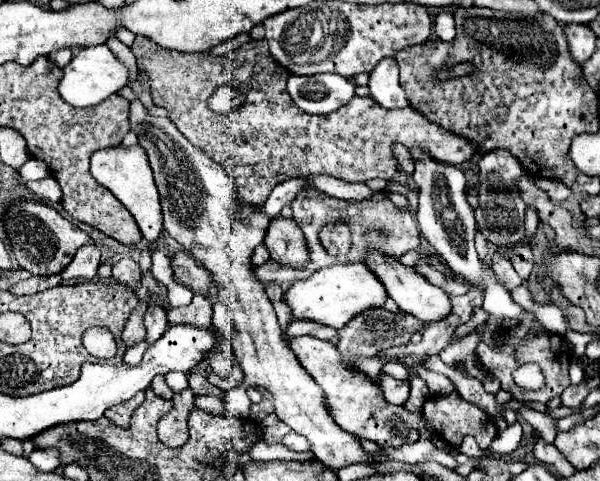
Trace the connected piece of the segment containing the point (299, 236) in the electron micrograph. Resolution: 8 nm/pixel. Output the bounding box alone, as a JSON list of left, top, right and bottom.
[265,214,309,266]

